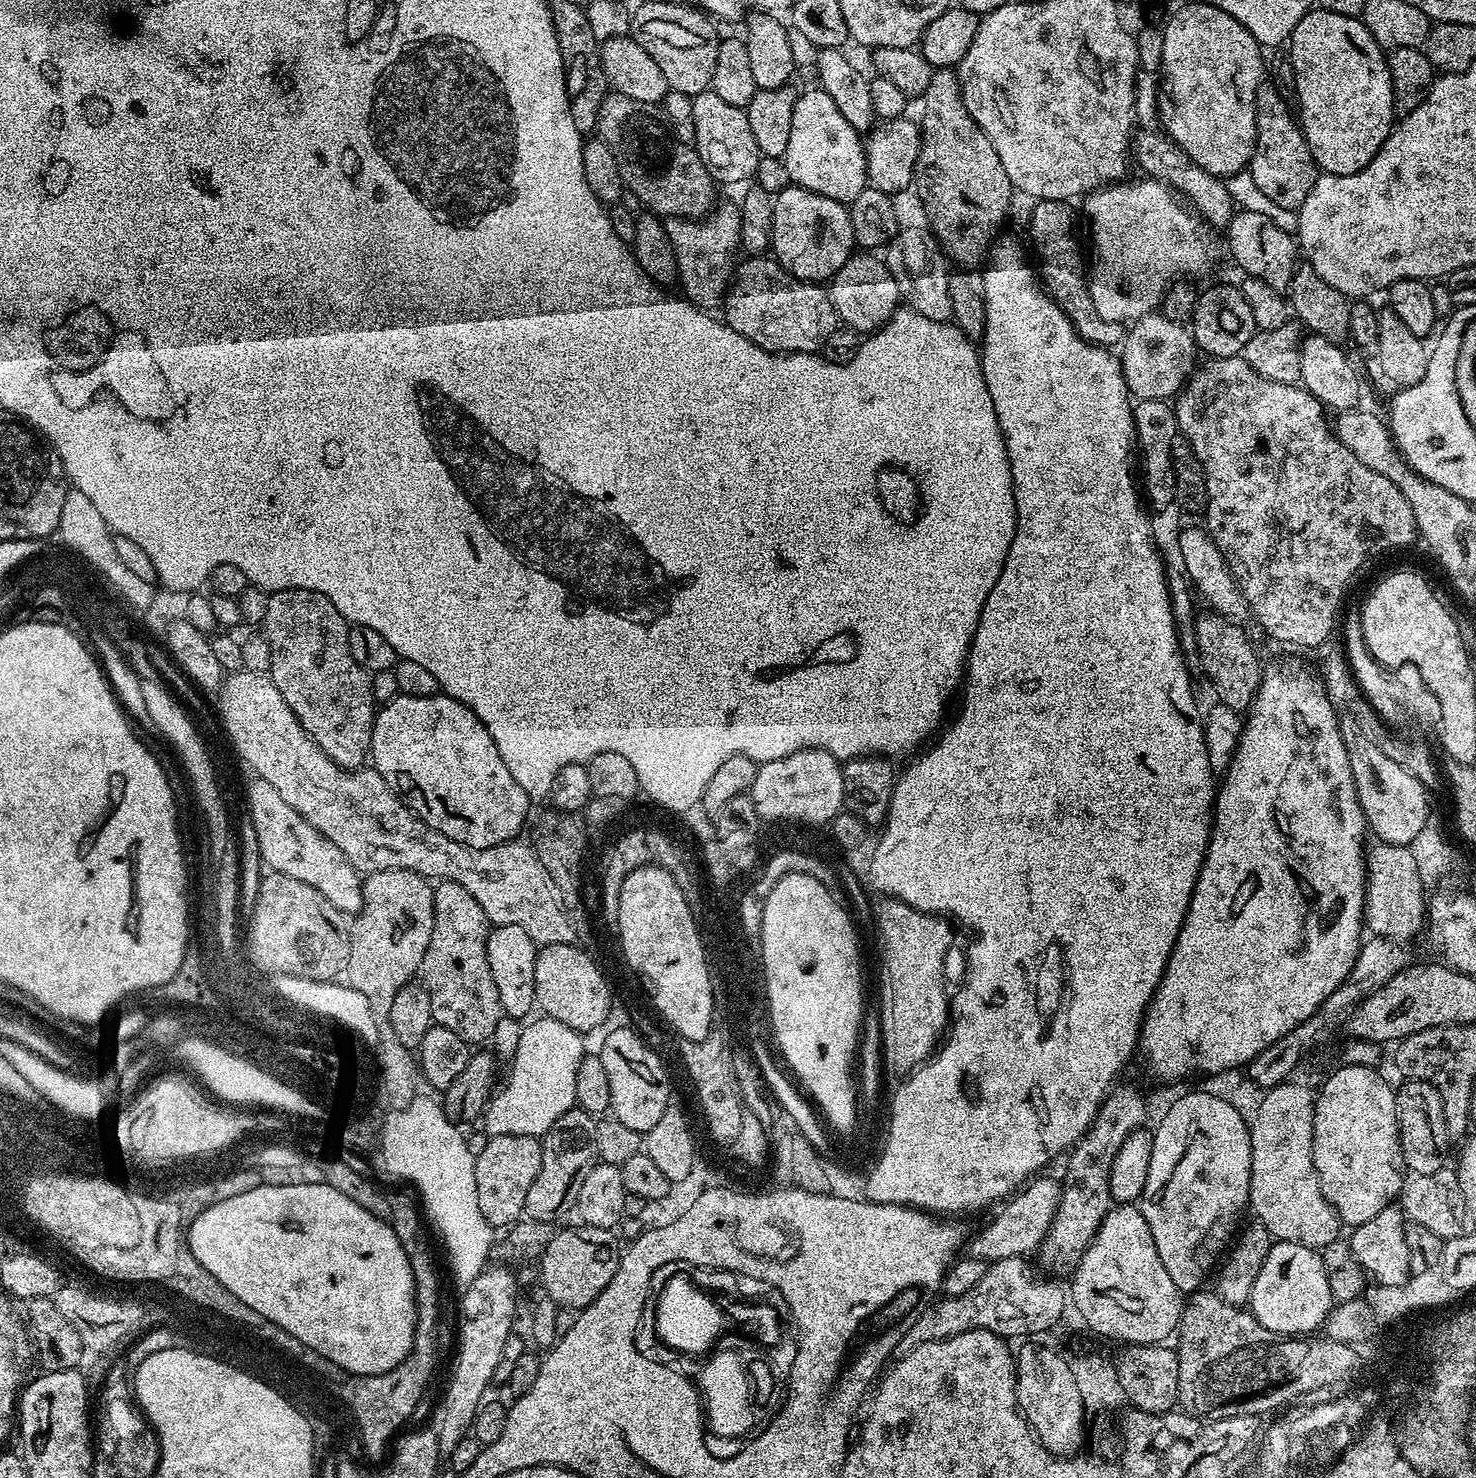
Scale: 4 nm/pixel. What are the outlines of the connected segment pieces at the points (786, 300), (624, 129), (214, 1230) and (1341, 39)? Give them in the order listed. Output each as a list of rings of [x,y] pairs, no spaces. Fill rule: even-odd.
[[[767,255],[748,256],[742,260],[731,277],[724,297],[724,323],[767,352],[819,353],[826,338],[830,338],[838,327],[838,317],[828,297],[827,287],[791,276],[775,258]]]
[[[609,91],[598,110],[596,132],[620,163],[625,188],[637,195],[649,213],[661,218],[701,219],[713,211],[715,180],[695,147],[679,140],[653,105]]]
[[[267,1182],[239,1194],[234,1198],[218,1202],[210,1206],[190,1225],[188,1230],[188,1246],[193,1257],[210,1272],[226,1288],[230,1294],[238,1298],[238,1302],[246,1302],[247,1306],[262,1314],[262,1318],[286,1330],[286,1334],[305,1343],[310,1350],[316,1351],[323,1358],[336,1362],[343,1368],[378,1371],[385,1373],[394,1370],[412,1352],[412,1343],[416,1341],[416,1322],[418,1319],[415,1280],[412,1277],[410,1262],[406,1258],[406,1250],[402,1250],[402,1242],[394,1234],[387,1219],[367,1212],[358,1202],[350,1202],[346,1194],[338,1194],[325,1184],[318,1185],[270,1185]]]
[[[1319,6],[1307,12],[1298,26],[1294,26],[1287,48],[1292,55],[1292,76],[1296,79],[1298,123],[1310,154],[1316,159],[1317,169],[1329,176],[1345,176],[1362,170],[1378,154],[1398,116],[1385,49],[1372,37],[1370,30],[1366,30],[1363,19],[1330,14]]]

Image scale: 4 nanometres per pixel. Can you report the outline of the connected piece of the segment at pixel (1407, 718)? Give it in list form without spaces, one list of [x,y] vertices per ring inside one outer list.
[[[1356,612],[1350,614],[1350,620],[1345,620],[1342,629],[1342,644],[1349,664],[1349,670],[1361,693],[1368,699],[1371,709],[1377,712],[1392,724],[1432,724],[1439,725],[1441,720],[1441,707],[1434,692],[1426,686],[1422,674],[1413,664],[1404,664],[1401,668],[1390,669],[1378,663],[1370,655],[1365,646],[1364,635]]]

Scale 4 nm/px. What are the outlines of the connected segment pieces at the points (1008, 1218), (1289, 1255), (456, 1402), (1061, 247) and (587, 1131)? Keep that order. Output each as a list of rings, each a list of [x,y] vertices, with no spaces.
[[[1047,1176],[1035,1177],[1016,1195],[1013,1195],[1004,1207],[966,1246],[967,1255],[972,1259],[996,1263],[1006,1258],[1029,1255],[1043,1243],[1045,1234],[1052,1225],[1053,1216],[1057,1213],[1061,1198],[1061,1183]]]
[[[1294,1242],[1273,1243],[1262,1262],[1262,1270],[1258,1270],[1258,1278],[1254,1278],[1254,1290],[1248,1304],[1252,1317],[1266,1326],[1266,1330],[1289,1338],[1315,1333],[1312,1331],[1327,1321],[1334,1307],[1330,1282],[1326,1282],[1323,1255],[1317,1249],[1298,1246]]]
[[[485,1267],[484,1271],[478,1274],[478,1278],[474,1278],[474,1282],[466,1285],[463,1289],[464,1297],[460,1300],[461,1306],[464,1307],[464,1317],[458,1320],[458,1343],[451,1361],[452,1377],[448,1380],[448,1393],[444,1396],[444,1421],[441,1422],[440,1428],[435,1429],[440,1455],[444,1458],[451,1457],[454,1446],[458,1446],[458,1442],[462,1442],[462,1438],[466,1438],[473,1431],[472,1423],[476,1420],[480,1399],[483,1398],[488,1384],[491,1385],[494,1381],[507,1336],[514,1332],[512,1323],[516,1320],[516,1276],[508,1268],[492,1267]]]
[[[1038,200],[1031,206],[1033,208],[1028,216],[1028,240],[1032,243],[1033,254],[1036,255],[1039,283],[1049,298],[1064,311],[1066,318],[1070,318],[1074,330],[1078,330],[1082,339],[1089,340],[1100,348],[1115,349],[1125,339],[1126,328],[1124,324],[1110,322],[1110,318],[1102,318],[1102,314],[1094,310],[1094,298],[1090,298],[1088,289],[1086,252],[1084,260],[1080,240],[1076,237],[1073,205],[1063,200]]]
[[[573,1106],[543,1135],[540,1150],[541,1169],[527,1191],[523,1215],[530,1220],[555,1225],[556,1220],[575,1209],[582,1182],[586,1182],[586,1174],[590,1174],[599,1161],[597,1117],[579,1106]]]

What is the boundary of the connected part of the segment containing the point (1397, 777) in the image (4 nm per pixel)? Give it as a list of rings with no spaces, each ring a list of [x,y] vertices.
[[[1345,720],[1340,733],[1346,746],[1346,758],[1350,758],[1350,774],[1354,774],[1358,803],[1364,811],[1364,823],[1371,835],[1373,832],[1377,841],[1386,844],[1411,845],[1422,832],[1430,813],[1425,781],[1394,762],[1381,748],[1372,747],[1355,721]]]

